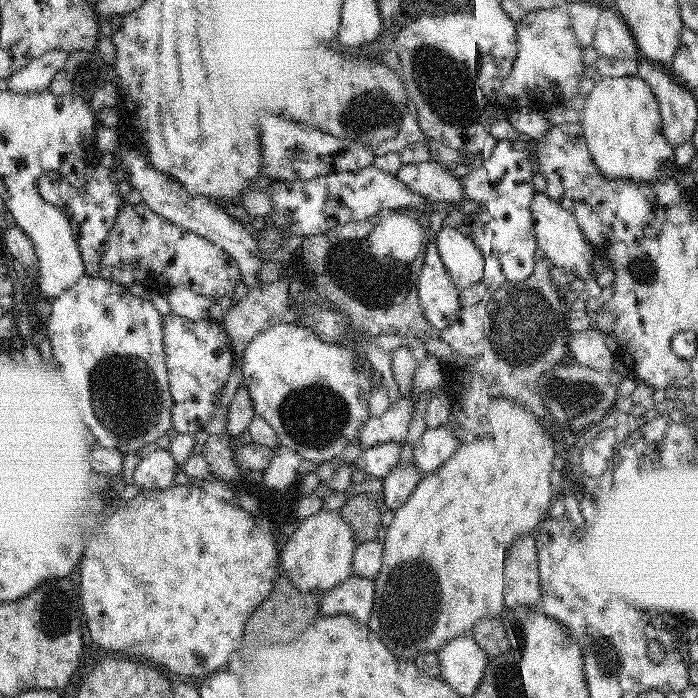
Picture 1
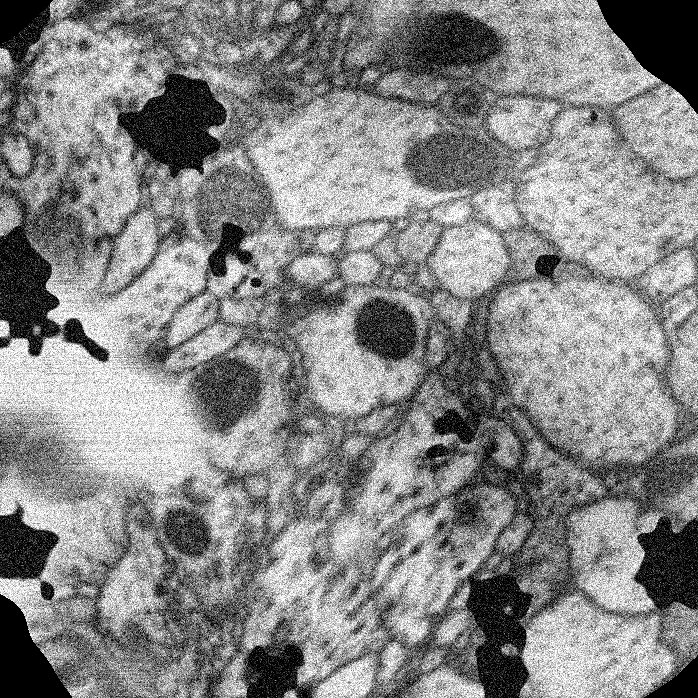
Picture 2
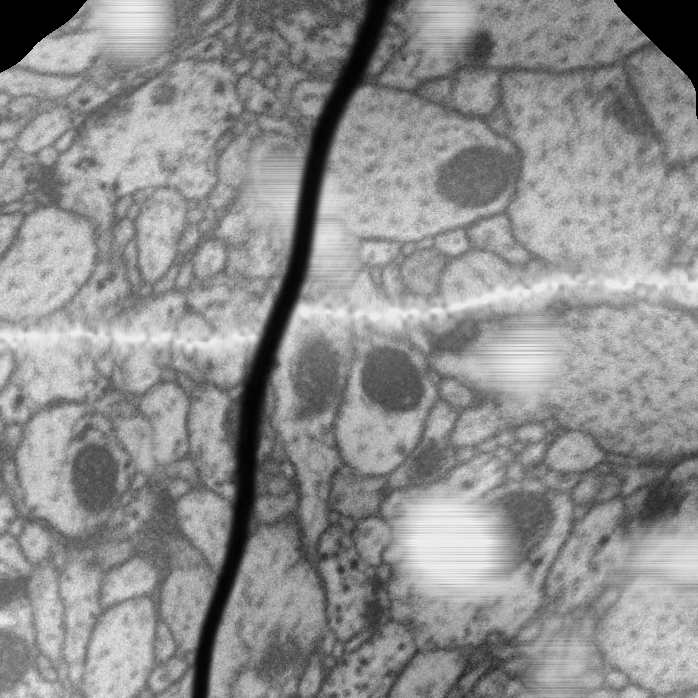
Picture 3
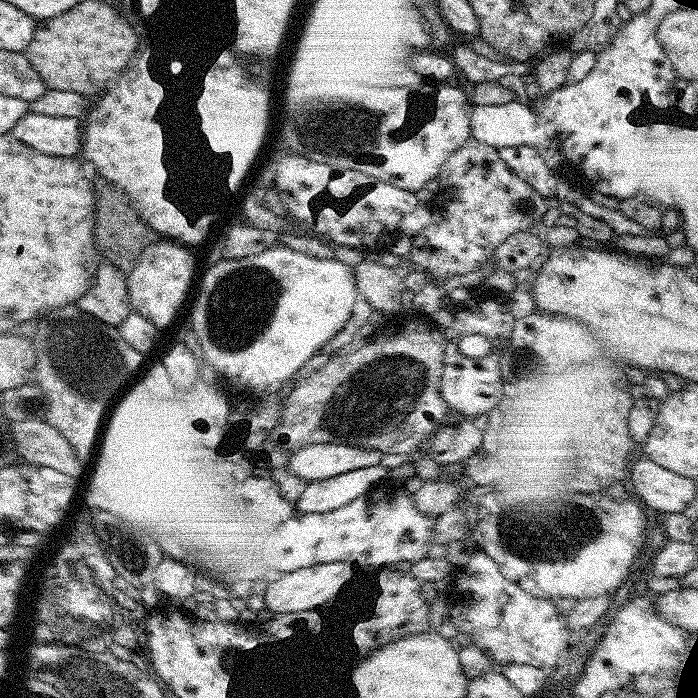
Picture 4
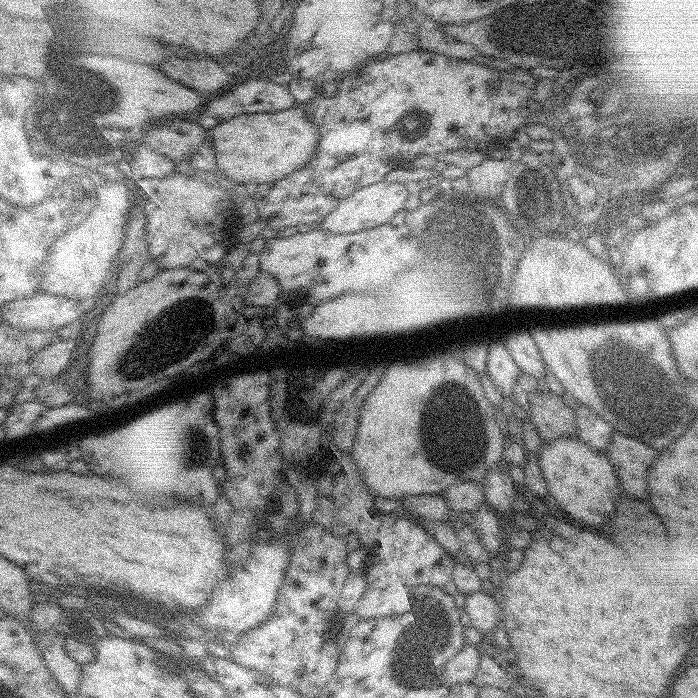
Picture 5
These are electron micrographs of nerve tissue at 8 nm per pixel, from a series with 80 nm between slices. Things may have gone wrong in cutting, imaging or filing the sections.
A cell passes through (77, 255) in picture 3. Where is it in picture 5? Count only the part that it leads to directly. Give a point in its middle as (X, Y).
(262, 149)

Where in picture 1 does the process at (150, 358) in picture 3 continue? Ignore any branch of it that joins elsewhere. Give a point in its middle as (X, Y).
(480, 184)

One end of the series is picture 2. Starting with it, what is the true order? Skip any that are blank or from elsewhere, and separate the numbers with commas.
2, 4, 5, 1, 3

